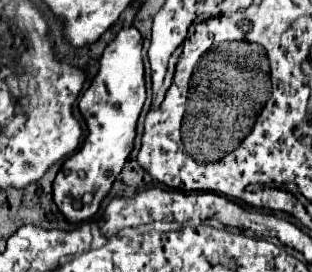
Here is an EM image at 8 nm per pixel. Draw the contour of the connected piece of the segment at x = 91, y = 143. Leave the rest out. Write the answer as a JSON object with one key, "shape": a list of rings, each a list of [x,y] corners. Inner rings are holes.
{"shape":[[[122,29],[104,49],[100,67],[90,87],[82,93],[78,109],[86,121],[86,137],[82,147],[70,155],[62,173],[58,173],[53,184],[53,199],[67,219],[90,219],[97,213],[100,201],[110,191],[118,173],[122,171],[134,143],[136,121],[146,101],[144,67],[142,67],[142,37],[138,29]],[[66,171],[70,173],[66,173]],[[77,200],[80,205],[74,205]]]}

